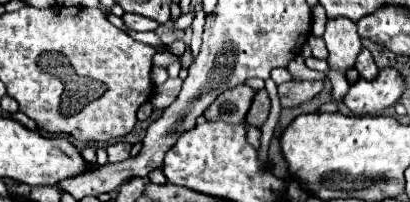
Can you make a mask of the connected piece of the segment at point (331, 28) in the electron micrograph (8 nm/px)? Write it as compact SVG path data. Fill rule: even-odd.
M347 18L327 20L323 40L329 50L329 56L327 56L329 70L347 72L349 68L353 68L355 58L361 52L361 40L359 40L355 22Z

